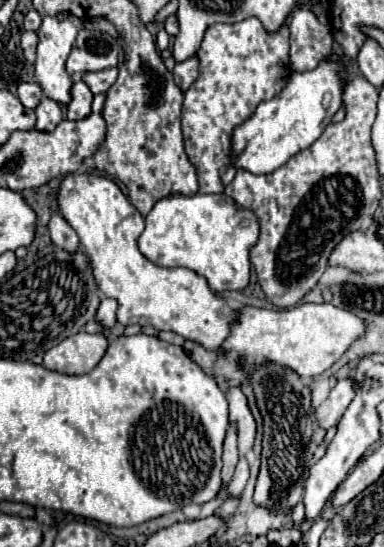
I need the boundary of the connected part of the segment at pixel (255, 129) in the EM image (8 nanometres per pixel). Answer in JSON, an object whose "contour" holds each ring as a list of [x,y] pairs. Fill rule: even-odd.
{"contour":[[[337,56],[321,62],[315,70],[291,74],[287,86],[271,100],[261,102],[255,112],[231,134],[231,164],[251,174],[269,174],[283,166],[293,154],[311,146],[343,104],[341,62]]]}

